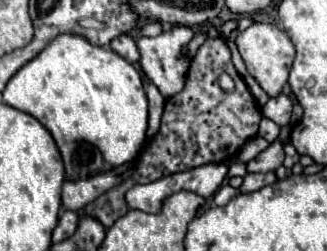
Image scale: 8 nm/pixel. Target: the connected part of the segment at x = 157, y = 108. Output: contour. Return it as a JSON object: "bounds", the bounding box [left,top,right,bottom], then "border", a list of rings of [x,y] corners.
{"bounds":[147,84,165,136],"border":[[[147,84],[147,98],[149,98],[149,132],[147,134],[153,136],[159,130],[159,120],[163,114],[165,98],[155,84]]]}

